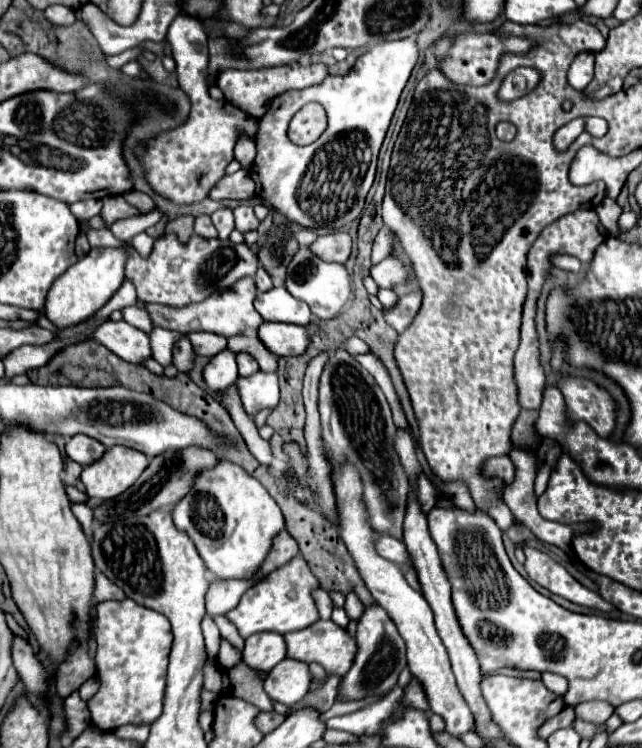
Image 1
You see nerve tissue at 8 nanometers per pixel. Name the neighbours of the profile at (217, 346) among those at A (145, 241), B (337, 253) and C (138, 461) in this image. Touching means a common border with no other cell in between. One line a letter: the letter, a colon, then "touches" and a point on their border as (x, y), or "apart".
A: apart
B: apart
C: apart

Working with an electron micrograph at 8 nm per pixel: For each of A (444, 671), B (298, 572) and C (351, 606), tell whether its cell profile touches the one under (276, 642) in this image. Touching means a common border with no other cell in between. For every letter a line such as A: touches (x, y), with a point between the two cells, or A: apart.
A: apart
B: touches (265, 631)
C: apart

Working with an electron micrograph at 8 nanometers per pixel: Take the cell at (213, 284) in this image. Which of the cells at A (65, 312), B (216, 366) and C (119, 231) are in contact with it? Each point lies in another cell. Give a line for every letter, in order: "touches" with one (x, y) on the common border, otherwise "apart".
A: touches (116, 248)
B: apart
C: touches (116, 237)

